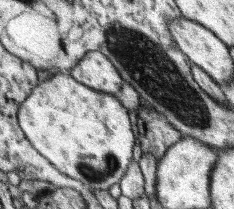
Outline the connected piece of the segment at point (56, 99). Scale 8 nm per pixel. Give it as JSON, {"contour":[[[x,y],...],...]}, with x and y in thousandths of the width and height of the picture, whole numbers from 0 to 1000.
{"contour":[[[235,349],[214,383],[171,383],[141,445],[94,493],[77,584],[107,627],[111,660],[145,708],[269,833],[342,866],[380,909],[470,909],[487,880],[521,876],[573,766],[581,641],[564,622],[564,574],[547,517],[504,478],[500,455],[462,450],[402,416],[333,392],[299,349]]]}

